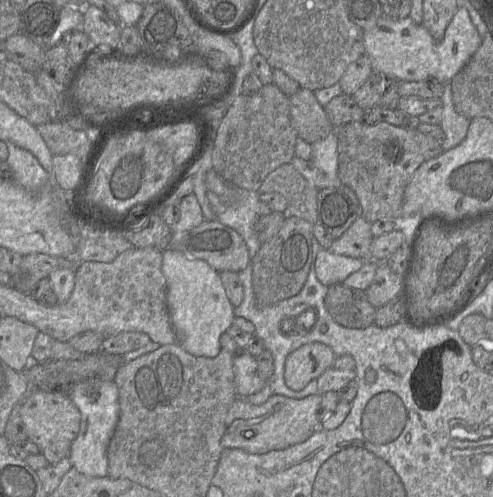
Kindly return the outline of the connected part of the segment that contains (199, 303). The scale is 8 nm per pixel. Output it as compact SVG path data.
M167 248L162 273L166 279L166 301L177 344L197 357L215 358L221 352L220 336L233 325L234 307L227 298L218 271L205 261L192 259Z

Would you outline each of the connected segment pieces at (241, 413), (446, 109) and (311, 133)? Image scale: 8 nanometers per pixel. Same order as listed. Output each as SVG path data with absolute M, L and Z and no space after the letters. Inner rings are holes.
M273 394L264 404L253 405L247 399L238 397L227 413L221 447L241 449L250 454L265 454L302 443L320 427L318 413L321 399L320 394L303 399Z
M451 81L444 84L441 100L443 115L440 126L445 134L442 149L448 151L465 139L471 119L456 112L452 99Z
M300 88L289 97L290 117L298 137L312 144L326 138L334 126L313 91Z

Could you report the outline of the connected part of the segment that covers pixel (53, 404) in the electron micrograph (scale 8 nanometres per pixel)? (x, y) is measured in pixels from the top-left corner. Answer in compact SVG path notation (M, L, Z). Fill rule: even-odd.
M36 391L21 403L21 417L28 439L36 443L50 465L69 457L71 446L80 431L81 414L70 397Z

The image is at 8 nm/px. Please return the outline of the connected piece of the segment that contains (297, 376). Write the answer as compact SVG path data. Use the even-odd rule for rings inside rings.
M313 342L299 347L291 352L285 360L285 384L293 391L303 390L313 379L318 379L325 370L332 367L336 357L329 346L320 342Z

